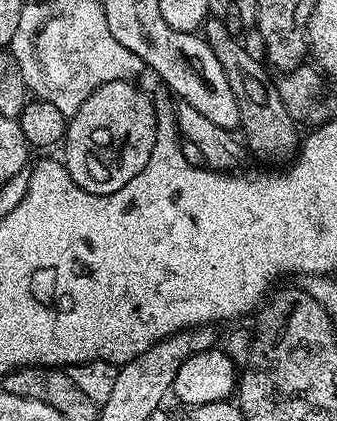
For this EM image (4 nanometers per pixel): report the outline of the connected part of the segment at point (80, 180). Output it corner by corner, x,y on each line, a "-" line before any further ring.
133,80
106,82
96,87
69,118
64,140
64,164
72,179
84,191
96,195
120,191
120,187
124,187
124,183
134,177
136,167
146,165
148,155
152,155
158,130
158,114
154,111
153,100
149,96
146,98
136,86
138,85

